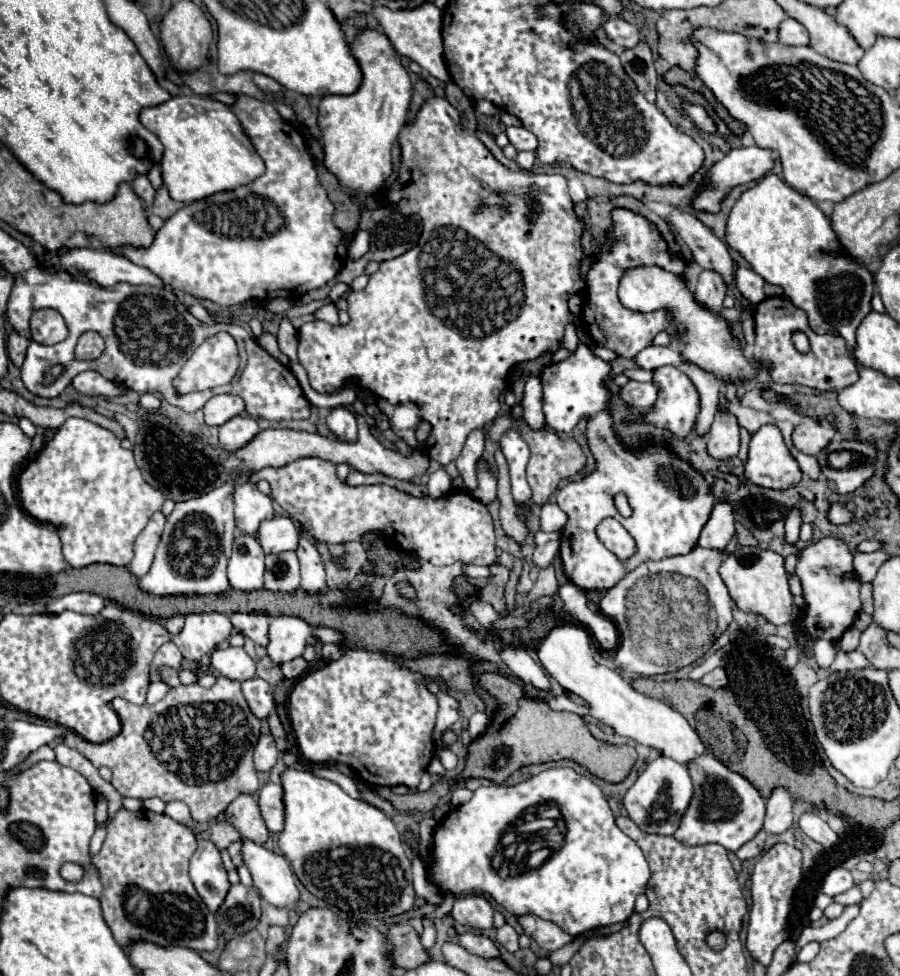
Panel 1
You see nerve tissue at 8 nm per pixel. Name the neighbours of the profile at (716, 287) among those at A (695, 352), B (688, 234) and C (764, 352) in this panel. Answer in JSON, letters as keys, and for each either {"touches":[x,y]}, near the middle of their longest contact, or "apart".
{"A":{"touches":[703,307]},"B":{"touches":[718,274]},"C":"apart"}

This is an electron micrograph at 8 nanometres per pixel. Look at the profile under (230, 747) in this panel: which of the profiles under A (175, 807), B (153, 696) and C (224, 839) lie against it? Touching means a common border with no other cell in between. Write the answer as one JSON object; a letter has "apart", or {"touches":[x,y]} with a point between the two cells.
{"A":{"touches":[187,807]},"B":{"touches":[160,699]},"C":{"touches":[214,819]}}

